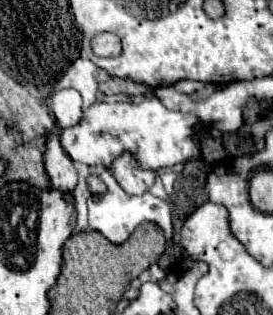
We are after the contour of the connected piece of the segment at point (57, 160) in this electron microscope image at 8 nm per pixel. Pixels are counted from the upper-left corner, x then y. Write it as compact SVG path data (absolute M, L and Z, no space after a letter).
M56 126L46 133L44 167L49 176L51 186L59 190L73 190L77 186L77 170L73 162L65 156L59 142Z

